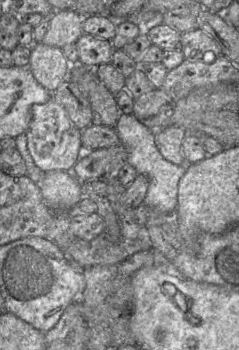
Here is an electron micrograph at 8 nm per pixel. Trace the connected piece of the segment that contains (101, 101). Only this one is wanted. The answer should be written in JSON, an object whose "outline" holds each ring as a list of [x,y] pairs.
{"outline":[[[96,70],[93,88],[89,91],[89,102],[93,110],[92,125],[115,128],[119,118],[122,116],[122,111],[116,103],[115,96],[98,78]]]}

